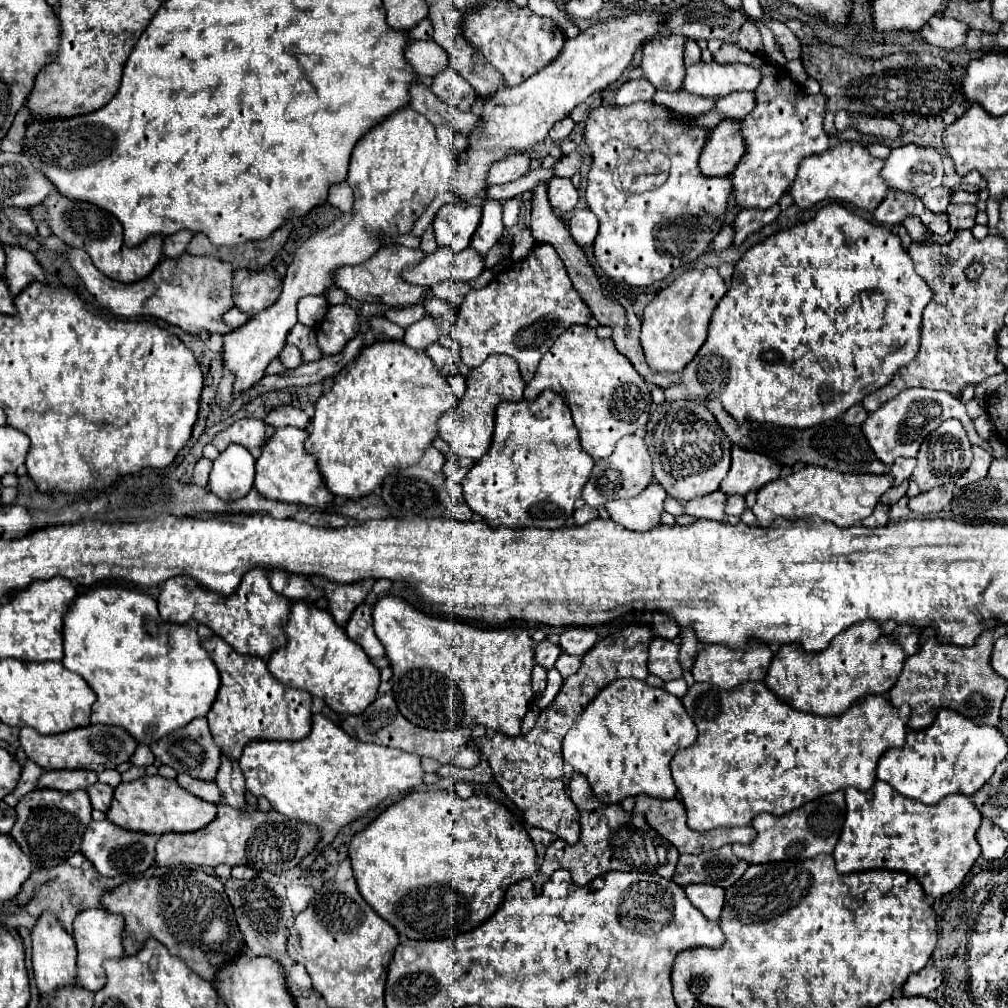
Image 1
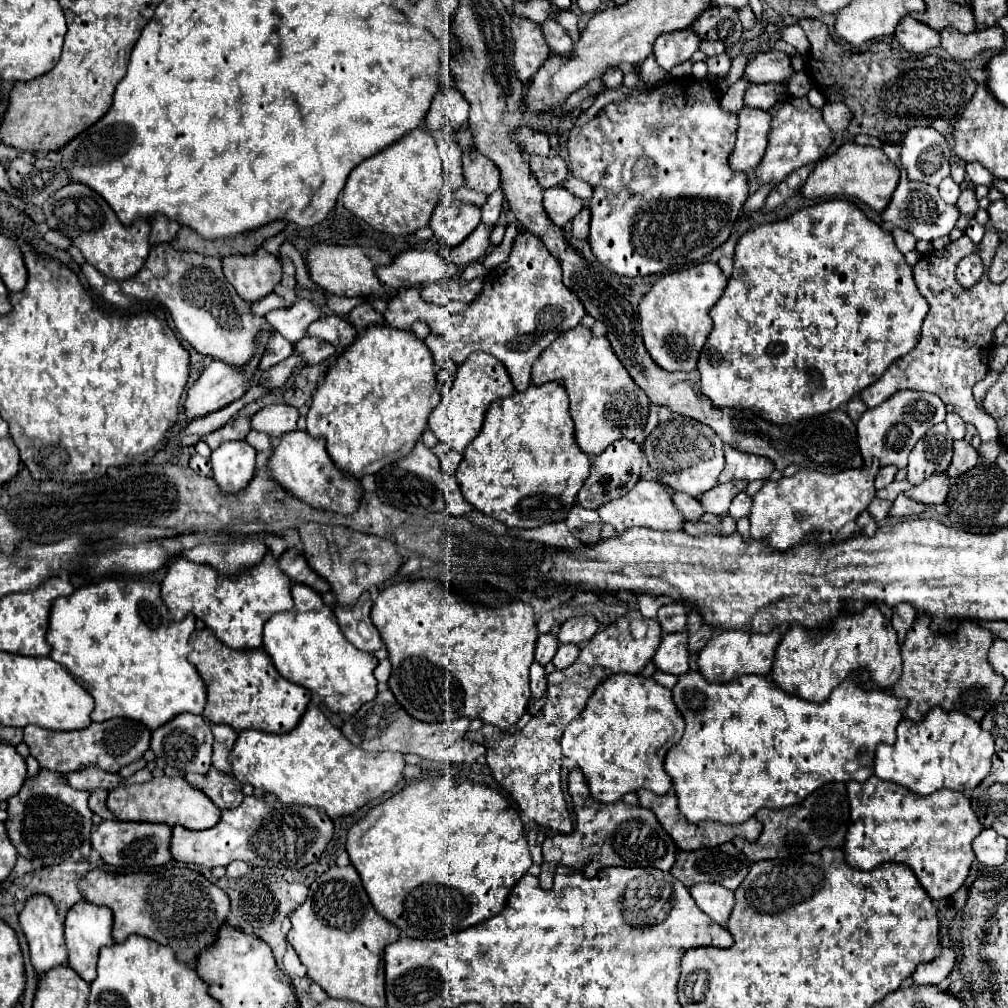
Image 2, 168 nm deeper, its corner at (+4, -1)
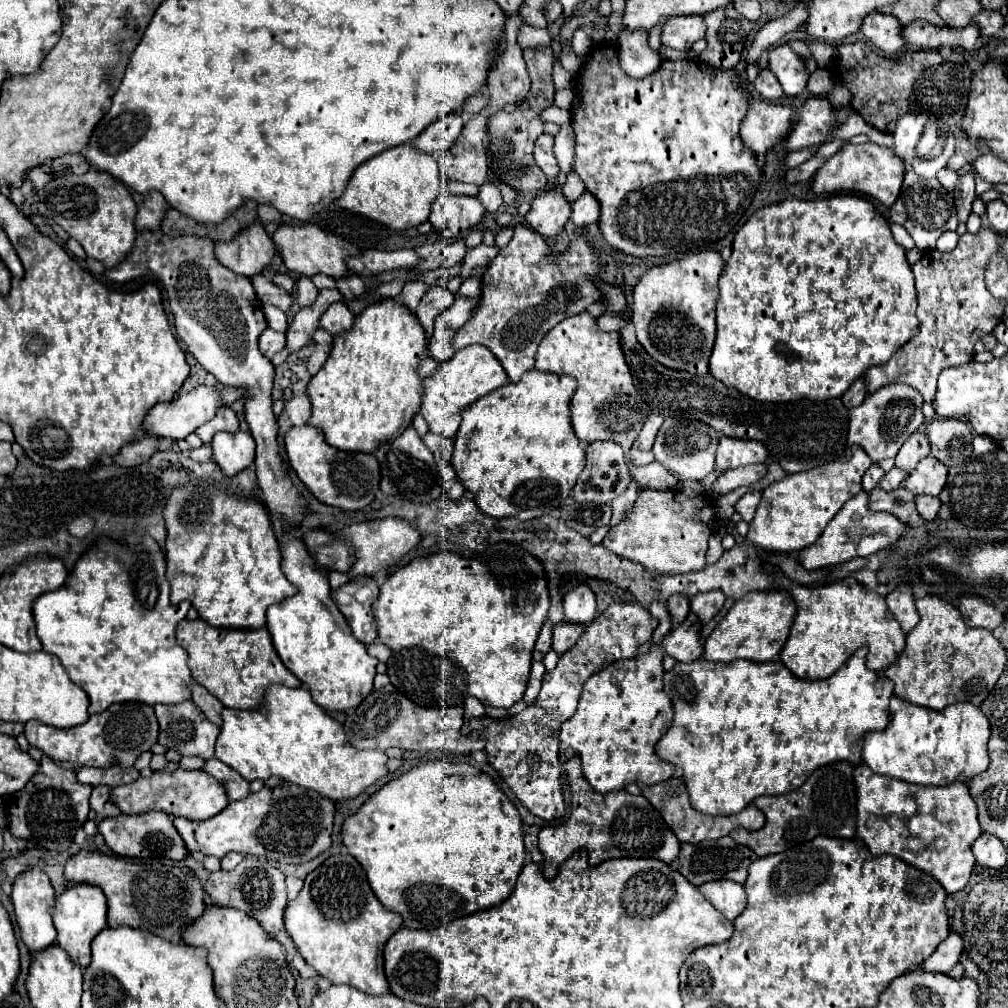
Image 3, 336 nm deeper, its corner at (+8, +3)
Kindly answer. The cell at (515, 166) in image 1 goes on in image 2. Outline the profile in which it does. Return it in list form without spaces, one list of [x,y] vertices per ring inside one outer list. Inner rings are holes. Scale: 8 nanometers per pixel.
[[[478,150],[465,153],[462,156],[463,178],[465,186],[491,194],[497,190],[501,178],[499,178],[499,168],[490,160],[483,156]]]

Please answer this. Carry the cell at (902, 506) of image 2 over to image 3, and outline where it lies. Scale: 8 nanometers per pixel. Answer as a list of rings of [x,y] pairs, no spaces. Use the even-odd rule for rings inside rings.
[[[917,496],[917,512],[925,520],[933,520],[941,508],[941,500],[937,496]]]

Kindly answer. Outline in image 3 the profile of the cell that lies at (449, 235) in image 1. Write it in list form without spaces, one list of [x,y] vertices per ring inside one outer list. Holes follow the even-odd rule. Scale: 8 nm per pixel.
[[[439,194],[431,206],[429,222],[445,236],[457,238],[473,230],[485,216],[483,204],[473,196]]]

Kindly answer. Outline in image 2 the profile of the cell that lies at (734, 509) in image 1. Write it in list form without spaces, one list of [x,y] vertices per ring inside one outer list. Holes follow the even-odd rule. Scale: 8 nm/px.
[[[739,492],[733,502],[731,502],[731,508],[729,508],[729,514],[739,520],[743,516],[749,516],[749,508],[751,508],[751,498],[745,494],[745,492]]]

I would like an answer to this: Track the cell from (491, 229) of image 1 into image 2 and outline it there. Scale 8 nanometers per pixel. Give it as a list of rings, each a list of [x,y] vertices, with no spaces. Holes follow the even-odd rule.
[[[481,222],[457,248],[451,248],[449,252],[445,250],[443,256],[447,260],[453,260],[453,264],[457,264],[457,266],[467,266],[467,264],[483,258],[491,246],[491,240],[489,240],[491,230],[493,230],[491,226]]]

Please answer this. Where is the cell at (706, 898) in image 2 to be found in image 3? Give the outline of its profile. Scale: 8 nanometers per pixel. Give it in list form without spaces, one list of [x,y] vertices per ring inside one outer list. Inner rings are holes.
[[[733,880],[705,882],[699,890],[727,920],[735,920],[747,906],[745,888]]]

